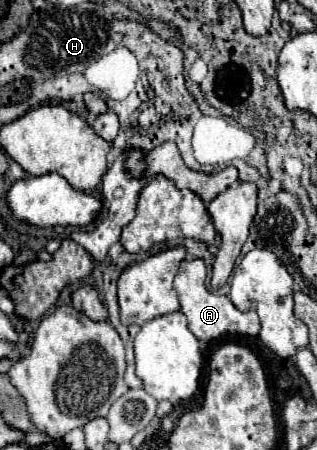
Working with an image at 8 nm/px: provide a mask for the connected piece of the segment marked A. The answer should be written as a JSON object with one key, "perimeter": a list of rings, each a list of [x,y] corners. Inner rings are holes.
{"perimeter":[[[193,258],[193,260],[183,260],[181,268],[175,276],[175,290],[179,294],[181,302],[181,312],[189,320],[191,332],[201,340],[209,342],[221,334],[245,334],[245,336],[257,336],[259,334],[259,316],[255,310],[255,302],[251,302],[249,310],[239,310],[227,296],[223,294],[213,294],[207,284],[207,266],[203,258]]]}

